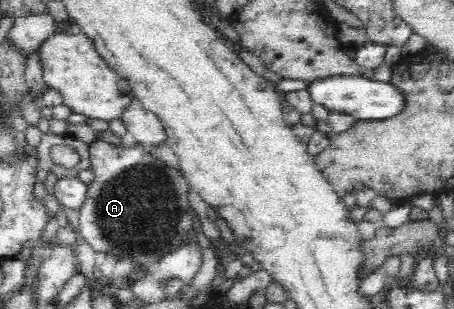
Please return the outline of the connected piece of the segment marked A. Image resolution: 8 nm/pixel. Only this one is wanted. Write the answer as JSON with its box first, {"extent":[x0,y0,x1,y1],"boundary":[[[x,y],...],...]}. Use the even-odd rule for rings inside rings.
{"extent":[79,140,197,274],"boundary":[[[102,140],[89,144],[89,154],[94,180],[88,184],[88,198],[79,210],[79,234],[96,252],[115,256],[117,260],[129,259],[134,271],[150,274],[149,269],[162,255],[176,249],[190,238],[197,238],[193,228],[194,221],[188,211],[189,185],[180,171],[168,167],[156,156],[145,152],[142,146],[114,146]]]}

